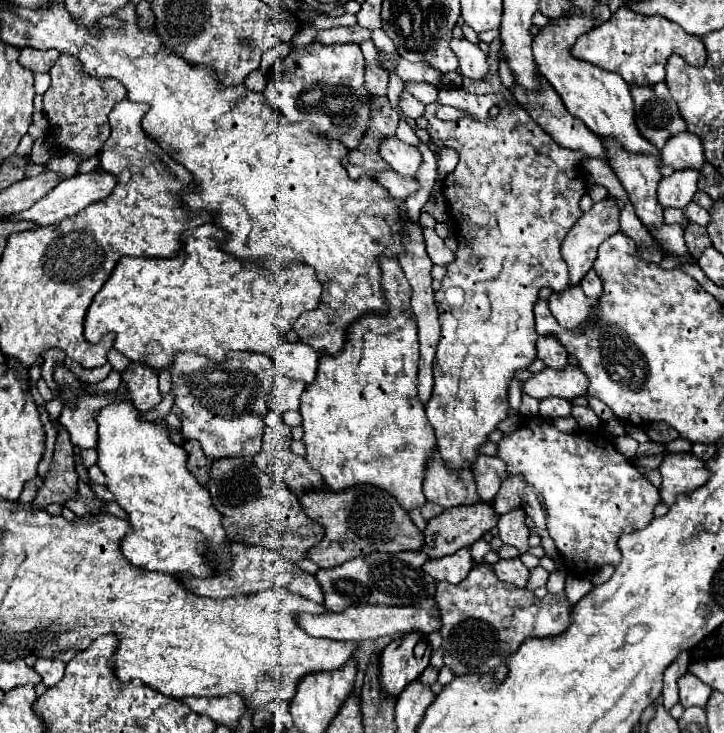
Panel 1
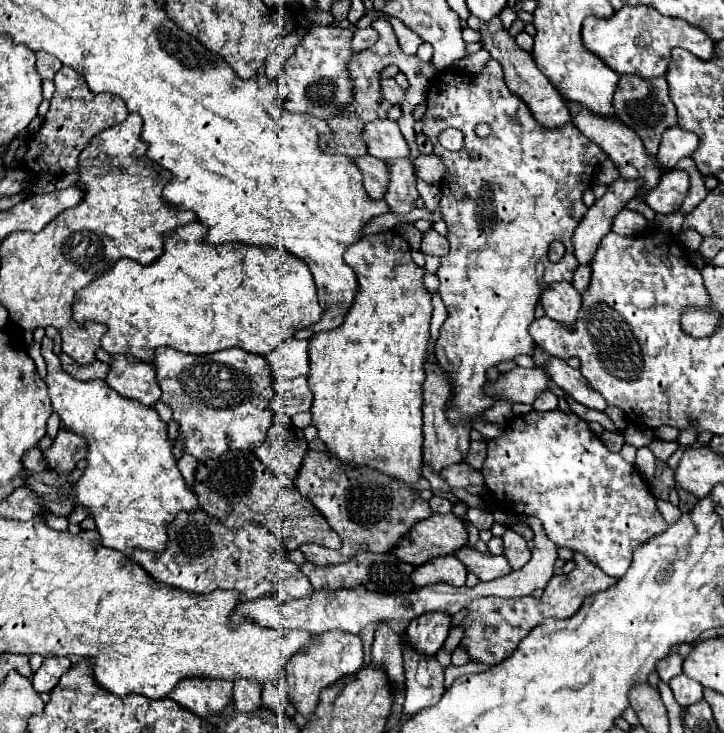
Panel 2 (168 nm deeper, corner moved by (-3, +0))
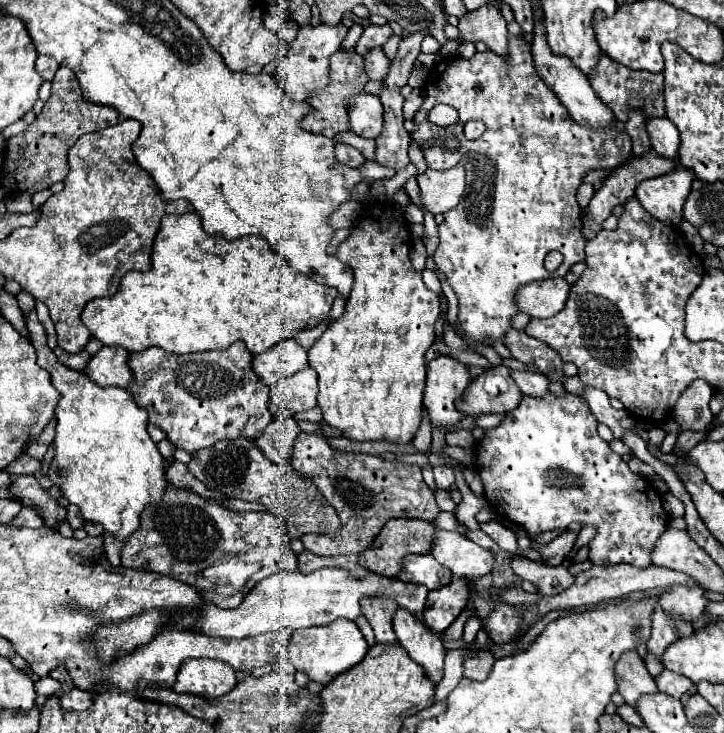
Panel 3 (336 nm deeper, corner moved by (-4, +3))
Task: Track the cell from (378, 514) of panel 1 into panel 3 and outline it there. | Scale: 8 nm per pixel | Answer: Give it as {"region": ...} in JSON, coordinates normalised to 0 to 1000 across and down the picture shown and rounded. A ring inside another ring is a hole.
{"region":[[[414,591],[406,615],[403,637],[420,651],[428,651],[445,670],[450,683],[470,703],[470,722],[459,730],[420,730],[417,741],[425,752],[436,757],[481,757],[500,754],[511,746],[517,733],[525,727],[528,716],[547,705],[599,711],[608,700],[599,670],[586,659],[577,634],[561,634],[552,629],[533,629],[519,621],[503,618],[470,618],[459,613],[445,593]]]}

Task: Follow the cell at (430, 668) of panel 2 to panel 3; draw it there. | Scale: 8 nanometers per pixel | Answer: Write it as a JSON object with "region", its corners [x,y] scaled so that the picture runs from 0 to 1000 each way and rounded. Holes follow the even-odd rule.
{"region":[[[550,828],[541,844],[544,864],[550,869],[550,877],[564,888],[564,894],[586,910],[588,921],[605,932],[613,921],[613,894],[616,885],[599,861],[594,861],[575,839],[566,839],[566,834]]]}

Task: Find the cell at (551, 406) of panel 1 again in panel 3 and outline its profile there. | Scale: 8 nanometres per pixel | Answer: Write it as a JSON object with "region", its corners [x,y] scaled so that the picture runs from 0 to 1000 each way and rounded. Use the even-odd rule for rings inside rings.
{"region":[[[707,506],[710,523],[718,528],[721,536],[749,542],[757,533],[757,517],[746,509],[732,509],[732,506]]]}

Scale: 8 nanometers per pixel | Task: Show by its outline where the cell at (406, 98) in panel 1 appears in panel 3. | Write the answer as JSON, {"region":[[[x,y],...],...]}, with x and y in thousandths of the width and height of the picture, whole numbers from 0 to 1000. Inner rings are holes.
{"region":[[[514,64],[500,78],[506,80],[506,102],[508,102],[508,108],[528,111],[533,105],[533,100],[536,100],[536,91],[539,91],[539,80],[533,78],[533,72],[525,64]]]}

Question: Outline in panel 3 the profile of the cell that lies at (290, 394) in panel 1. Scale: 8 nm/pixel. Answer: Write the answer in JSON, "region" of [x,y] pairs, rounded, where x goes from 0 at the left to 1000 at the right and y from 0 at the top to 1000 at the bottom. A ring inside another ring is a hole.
{"region":[[[420,501],[403,514],[390,517],[373,528],[373,544],[384,555],[401,558],[406,563],[436,555],[436,539],[439,539],[439,514],[431,501]]]}

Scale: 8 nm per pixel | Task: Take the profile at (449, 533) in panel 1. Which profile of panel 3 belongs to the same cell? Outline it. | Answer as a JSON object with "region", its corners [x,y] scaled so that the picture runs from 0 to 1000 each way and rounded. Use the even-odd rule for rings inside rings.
{"region":[[[541,708],[539,714],[533,714],[528,719],[528,727],[519,730],[517,741],[511,744],[511,749],[500,752],[494,757],[494,768],[500,768],[503,776],[514,779],[514,782],[525,782],[533,787],[547,787],[550,779],[555,776],[555,763],[566,754],[575,757],[586,757],[594,754],[597,746],[597,727],[602,724],[599,714],[594,711],[577,711],[577,708]]]}

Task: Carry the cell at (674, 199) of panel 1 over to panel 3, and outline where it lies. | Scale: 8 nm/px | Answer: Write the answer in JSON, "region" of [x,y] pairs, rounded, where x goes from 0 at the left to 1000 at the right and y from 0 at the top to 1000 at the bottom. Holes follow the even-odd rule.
{"region":[[[934,228],[928,236],[887,247],[878,255],[878,269],[887,282],[909,302],[936,310],[942,302],[942,280],[953,263],[959,236],[945,228]]]}

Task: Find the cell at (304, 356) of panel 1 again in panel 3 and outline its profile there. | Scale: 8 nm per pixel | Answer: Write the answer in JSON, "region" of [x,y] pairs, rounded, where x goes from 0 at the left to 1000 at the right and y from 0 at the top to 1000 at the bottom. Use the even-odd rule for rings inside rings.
{"region":[[[395,462],[392,468],[378,471],[362,484],[351,484],[348,503],[362,523],[378,525],[384,517],[395,517],[425,498],[425,482],[406,465]]]}

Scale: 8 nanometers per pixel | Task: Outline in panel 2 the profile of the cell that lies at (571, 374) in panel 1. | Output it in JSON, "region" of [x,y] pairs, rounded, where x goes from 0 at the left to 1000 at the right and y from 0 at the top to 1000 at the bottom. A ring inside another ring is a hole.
{"region":[[[711,502],[706,508],[698,508],[686,521],[675,521],[675,538],[706,548],[733,551],[744,535],[758,532],[758,521],[761,516],[747,502]]]}

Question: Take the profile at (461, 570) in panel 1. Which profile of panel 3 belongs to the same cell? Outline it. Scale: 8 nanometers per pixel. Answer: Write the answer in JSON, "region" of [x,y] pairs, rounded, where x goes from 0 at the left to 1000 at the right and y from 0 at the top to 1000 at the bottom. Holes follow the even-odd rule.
{"region":[[[594,754],[591,757],[564,757],[561,774],[555,774],[555,779],[550,782],[550,790],[577,795],[591,804],[605,804],[622,795],[624,782],[616,774],[610,774],[605,765],[599,765]]]}

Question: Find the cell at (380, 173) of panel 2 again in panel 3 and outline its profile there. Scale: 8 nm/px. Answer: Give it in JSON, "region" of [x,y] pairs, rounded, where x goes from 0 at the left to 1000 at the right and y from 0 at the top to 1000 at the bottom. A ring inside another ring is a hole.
{"region":[[[475,195],[461,198],[461,214],[467,217],[467,222],[475,222],[481,228],[497,228],[503,222],[503,214],[497,211],[497,206]]]}

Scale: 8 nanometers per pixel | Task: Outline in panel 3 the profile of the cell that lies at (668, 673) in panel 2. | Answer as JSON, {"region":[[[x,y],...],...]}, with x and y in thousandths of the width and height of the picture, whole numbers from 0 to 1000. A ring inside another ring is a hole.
{"region":[[[906,825],[906,831],[901,834],[901,866],[892,880],[912,899],[925,877],[931,877],[936,870],[953,868],[957,862],[956,850],[945,844],[925,844],[925,839],[920,839],[920,834]]]}

